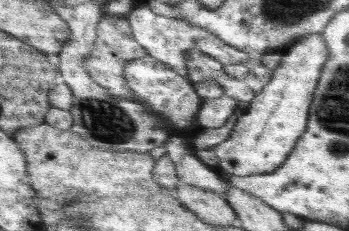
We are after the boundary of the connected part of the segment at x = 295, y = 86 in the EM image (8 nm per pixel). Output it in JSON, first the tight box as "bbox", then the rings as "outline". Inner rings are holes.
{"bbox":[212,33,328,177],"outline":[[[322,33],[299,38],[283,51],[282,60],[273,70],[271,79],[248,103],[248,111],[234,118],[235,124],[228,139],[212,147],[220,160],[218,170],[244,177],[270,174],[284,164],[296,141],[306,130],[313,94],[326,60],[328,47]]]}

